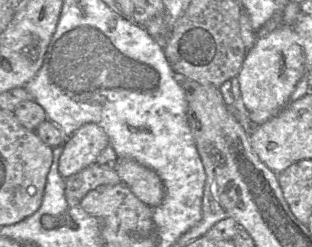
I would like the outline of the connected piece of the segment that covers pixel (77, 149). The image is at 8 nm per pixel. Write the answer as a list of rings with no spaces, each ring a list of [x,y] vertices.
[[[92,122],[82,125],[63,144],[58,165],[60,175],[65,179],[96,163],[97,157],[108,145],[110,145],[109,138],[102,127]]]

